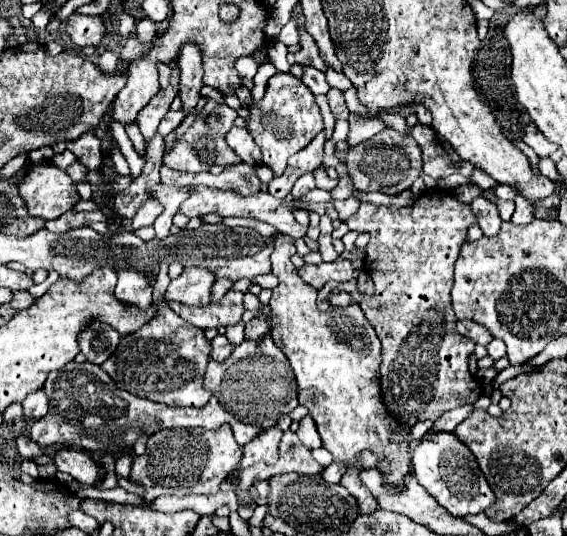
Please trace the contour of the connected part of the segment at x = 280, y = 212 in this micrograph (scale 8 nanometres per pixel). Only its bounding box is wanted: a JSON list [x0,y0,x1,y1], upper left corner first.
[181,185,307,239]

